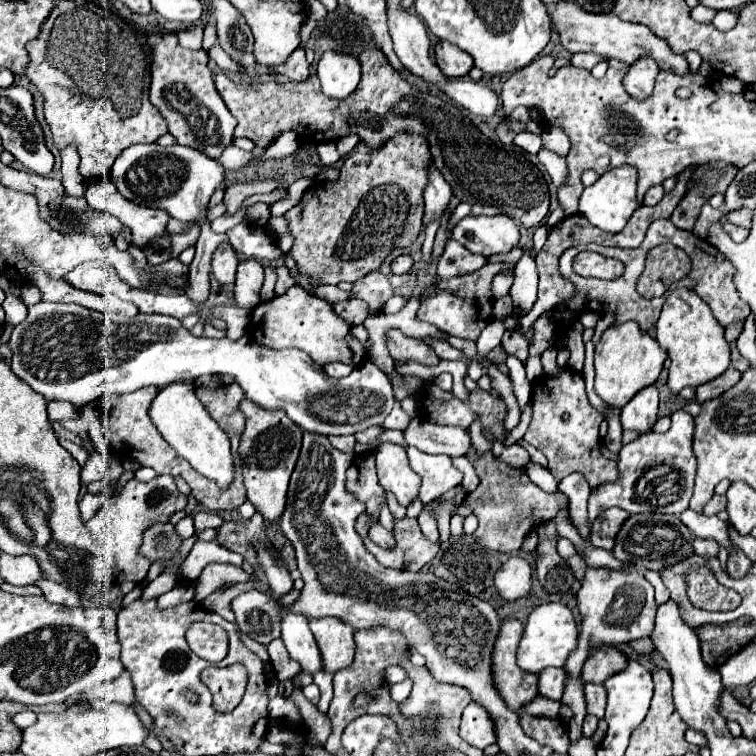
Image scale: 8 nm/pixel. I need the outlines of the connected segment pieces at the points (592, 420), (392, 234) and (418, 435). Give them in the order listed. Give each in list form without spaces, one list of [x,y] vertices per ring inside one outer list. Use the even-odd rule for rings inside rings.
[[[563,370],[551,380],[551,390],[539,390],[537,396],[531,396],[531,424],[523,436],[525,442],[541,450],[549,460],[549,472],[555,480],[563,480],[563,476],[571,472],[581,472],[585,480],[589,480],[591,490],[599,484],[607,484],[609,480],[617,480],[617,464],[607,460],[601,454],[601,436],[599,424],[603,422],[603,414],[595,410],[585,394],[583,376],[577,370]],[[569,414],[569,420],[563,422],[561,416]]]
[[[399,132],[399,136],[393,136],[379,150],[351,152],[341,166],[337,182],[315,180],[313,186],[305,190],[299,204],[285,214],[291,235],[295,236],[295,244],[289,254],[297,260],[299,270],[305,276],[311,276],[315,284],[355,282],[363,278],[363,274],[377,270],[393,248],[407,248],[413,244],[423,226],[423,190],[427,186],[429,162],[431,154],[425,136]]]
[[[415,418],[403,434],[409,446],[427,454],[447,454],[455,458],[467,456],[467,448],[471,448],[469,432],[459,426],[437,426]]]

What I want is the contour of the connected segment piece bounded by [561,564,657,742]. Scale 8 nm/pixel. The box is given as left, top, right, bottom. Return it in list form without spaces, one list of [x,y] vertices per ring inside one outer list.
[[[623,564],[621,570],[611,568],[585,568],[585,578],[581,582],[581,588],[577,592],[577,608],[583,618],[579,636],[577,636],[577,648],[567,658],[567,664],[563,666],[567,674],[567,684],[563,690],[561,704],[567,704],[573,708],[573,718],[567,722],[569,738],[575,742],[581,734],[581,724],[587,716],[585,710],[585,696],[583,696],[583,680],[581,680],[581,668],[583,662],[591,656],[591,650],[601,648],[605,644],[623,644],[631,642],[635,638],[645,638],[653,632],[655,626],[655,612],[657,604],[653,598],[653,586],[635,570],[633,564]]]

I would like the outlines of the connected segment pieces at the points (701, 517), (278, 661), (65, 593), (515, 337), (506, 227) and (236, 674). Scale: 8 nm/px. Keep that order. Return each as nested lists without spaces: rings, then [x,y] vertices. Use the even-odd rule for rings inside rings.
[[[687,508],[679,520],[699,538],[713,538],[717,540],[719,544],[723,544],[727,550],[735,548],[731,542],[729,542],[729,534],[727,534],[727,522],[719,520],[717,516],[705,516],[705,514],[697,514],[693,512],[691,508]]]
[[[275,638],[269,646],[269,658],[271,658],[271,666],[277,674],[277,680],[291,680],[293,676],[297,676],[301,672],[301,666],[297,660],[291,660],[285,646],[283,646],[283,640],[281,638]]]
[[[43,578],[43,580],[37,582],[37,586],[43,590],[43,594],[49,602],[65,604],[65,606],[79,606],[79,596],[73,590],[61,586],[61,584],[55,584],[55,582]]]
[[[517,330],[505,332],[505,334],[503,334],[503,340],[501,340],[501,346],[505,348],[505,352],[507,352],[509,356],[515,356],[515,358],[521,360],[521,364],[525,364],[529,342],[525,340],[523,334],[519,334]]]
[[[465,216],[453,230],[451,238],[467,246],[473,254],[509,252],[519,244],[519,228],[509,216]]]
[[[241,664],[216,668],[210,666],[200,674],[201,680],[209,686],[215,708],[219,712],[231,712],[240,703],[247,685],[247,673]]]

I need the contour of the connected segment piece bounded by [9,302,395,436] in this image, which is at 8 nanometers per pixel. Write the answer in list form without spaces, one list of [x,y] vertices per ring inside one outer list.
[[[39,302],[29,306],[29,316],[13,326],[9,346],[13,350],[11,370],[27,382],[35,392],[43,394],[47,400],[67,400],[75,406],[87,404],[103,394],[125,394],[135,392],[143,386],[167,386],[171,382],[189,382],[199,376],[213,374],[233,374],[235,382],[243,388],[245,396],[263,408],[283,408],[287,416],[301,426],[305,432],[313,434],[355,434],[369,426],[379,426],[393,408],[393,386],[385,372],[381,372],[371,360],[365,360],[347,378],[329,378],[321,366],[317,366],[301,350],[269,350],[263,348],[247,336],[231,342],[227,338],[197,338],[181,326],[179,320],[171,316],[147,316],[137,314],[129,322],[109,322],[101,312],[89,310],[77,304],[51,304]]]

